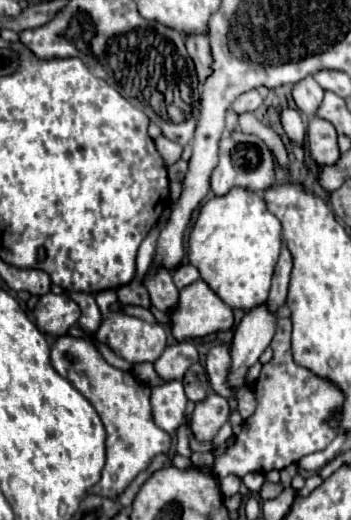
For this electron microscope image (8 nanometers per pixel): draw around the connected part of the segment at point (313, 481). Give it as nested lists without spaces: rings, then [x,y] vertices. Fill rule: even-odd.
[[[315,474],[315,476],[309,476],[307,480],[305,480],[305,486],[303,488],[299,488],[297,492],[295,492],[295,498],[303,498],[303,496],[307,496],[311,490],[315,490],[319,484],[321,484],[323,480]]]

